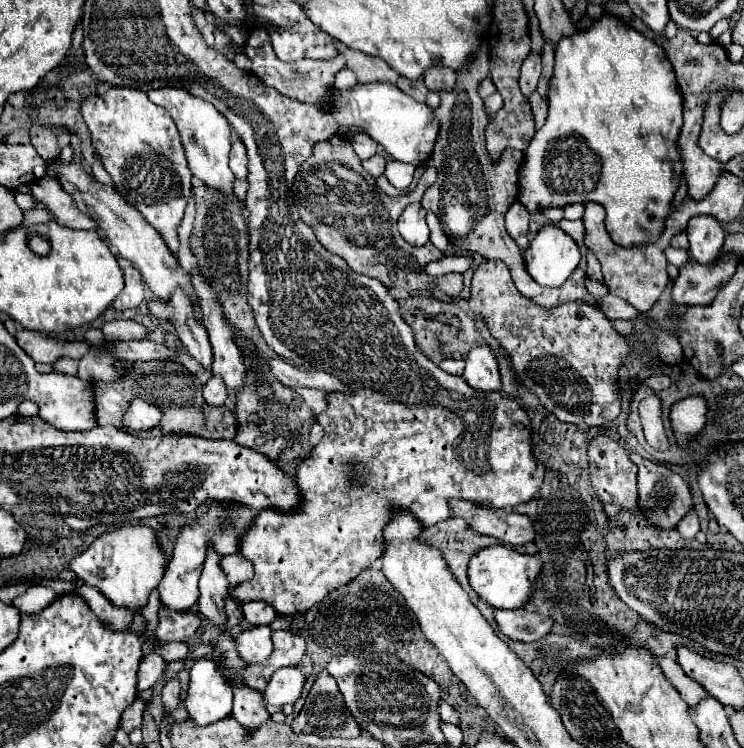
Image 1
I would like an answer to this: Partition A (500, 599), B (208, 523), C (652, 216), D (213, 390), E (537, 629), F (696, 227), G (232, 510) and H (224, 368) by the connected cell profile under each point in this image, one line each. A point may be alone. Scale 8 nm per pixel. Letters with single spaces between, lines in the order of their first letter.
A
B G
C
D
E
F
H

